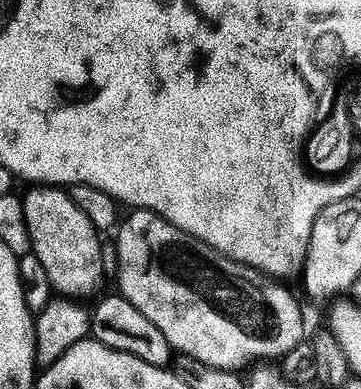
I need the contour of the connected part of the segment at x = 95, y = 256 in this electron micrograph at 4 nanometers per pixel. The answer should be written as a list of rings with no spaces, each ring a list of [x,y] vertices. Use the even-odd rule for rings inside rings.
[[[32,186],[28,193],[23,193],[26,226],[32,243],[31,255],[42,262],[50,278],[53,289],[64,298],[84,298],[100,284],[100,275],[106,272],[102,262],[100,246],[101,233],[74,206],[71,195],[60,186]]]

